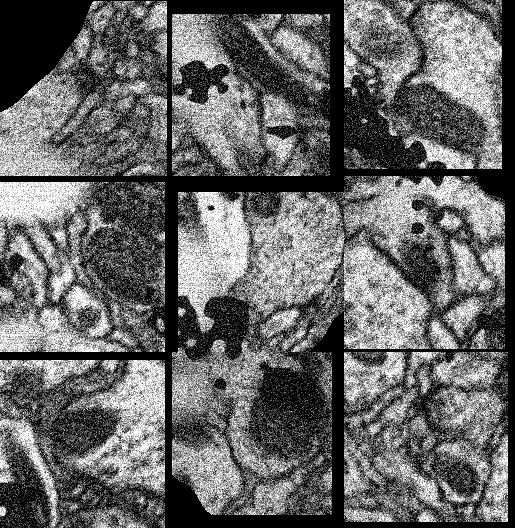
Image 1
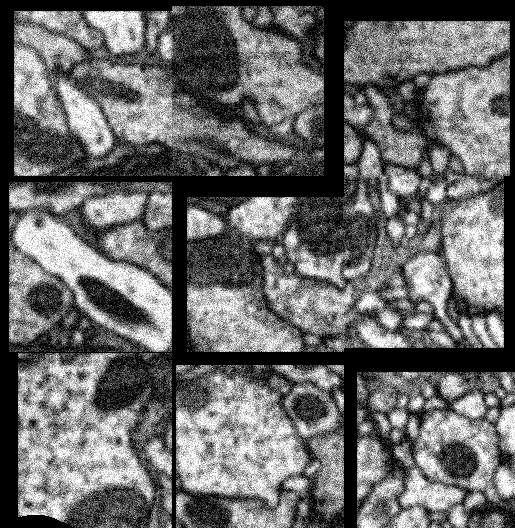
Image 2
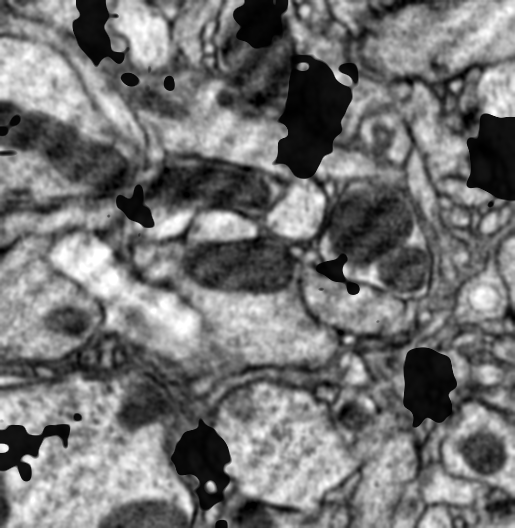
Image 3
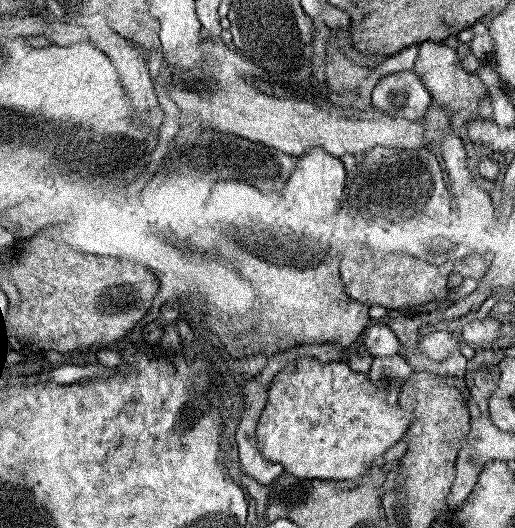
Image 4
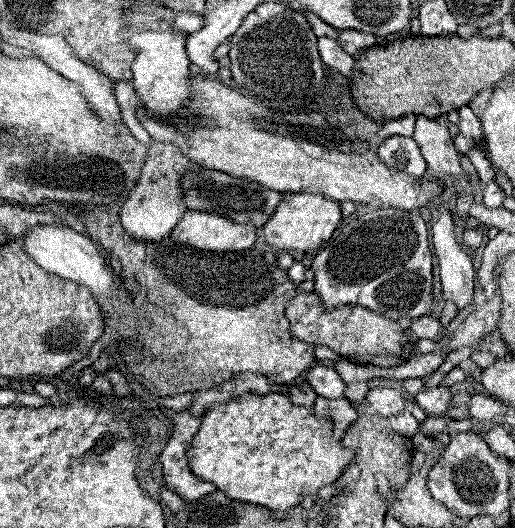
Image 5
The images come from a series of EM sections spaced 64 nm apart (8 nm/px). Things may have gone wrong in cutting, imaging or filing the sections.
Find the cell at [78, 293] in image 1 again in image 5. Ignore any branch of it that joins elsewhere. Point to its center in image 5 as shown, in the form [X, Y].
[400, 153]

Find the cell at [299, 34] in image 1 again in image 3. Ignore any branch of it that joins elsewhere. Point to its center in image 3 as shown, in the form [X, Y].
[162, 223]

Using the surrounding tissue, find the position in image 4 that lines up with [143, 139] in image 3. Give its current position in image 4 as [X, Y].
[159, 118]

